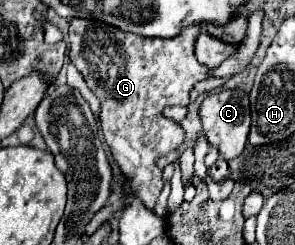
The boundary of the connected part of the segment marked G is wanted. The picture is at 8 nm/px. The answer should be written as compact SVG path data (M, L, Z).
M72 19L70 31L68 31L68 55L76 69L82 73L84 81L96 93L100 99L102 111L100 111L100 127L104 133L104 139L110 147L112 157L120 165L120 169L130 177L132 191L140 195L140 199L150 199L146 205L154 209L156 199L164 187L162 183L162 169L156 167L156 159L160 155L166 155L168 151L178 149L184 143L184 131L178 123L172 119L166 119L162 115L162 109L166 105L188 106L190 104L190 89L194 83L208 79L210 71L204 69L194 57L194 41L200 33L200 25L192 25L192 29L184 29L180 37L174 39L142 39L130 33L120 33L118 29L112 29L100 21L84 21L84 19Z

